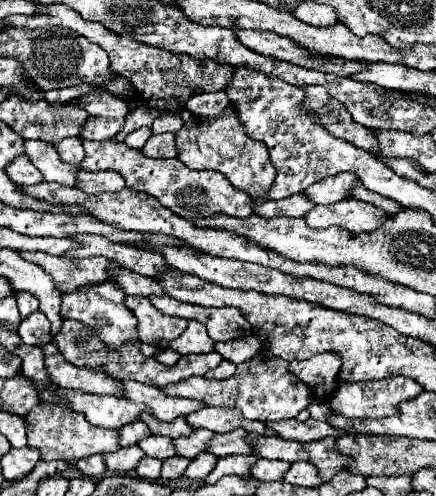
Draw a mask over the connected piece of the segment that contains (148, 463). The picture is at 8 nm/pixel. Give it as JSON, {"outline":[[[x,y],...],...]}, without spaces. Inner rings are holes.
{"outline":[[[144,456],[136,468],[136,474],[140,478],[146,478],[146,480],[158,480],[160,478],[160,468],[162,468],[162,462],[156,460],[156,458],[150,458],[150,456]]]}

